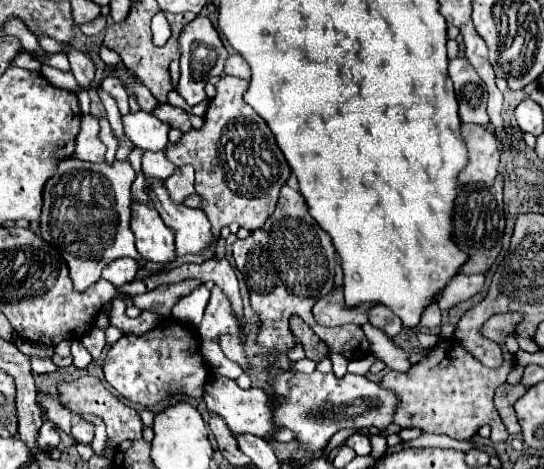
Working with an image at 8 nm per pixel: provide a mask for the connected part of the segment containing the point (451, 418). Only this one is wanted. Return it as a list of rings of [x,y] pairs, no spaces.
[[[458,341],[438,343],[426,359],[416,363],[408,373],[388,371],[380,385],[398,397],[394,411],[394,423],[398,427],[420,429],[424,433],[446,433],[454,439],[470,439],[482,425],[492,427],[492,441],[502,443],[508,439],[508,431],[500,421],[500,415],[492,403],[494,391],[506,383],[508,373],[514,369],[516,359],[508,351],[504,363],[498,369],[486,369],[466,349],[460,349]]]

